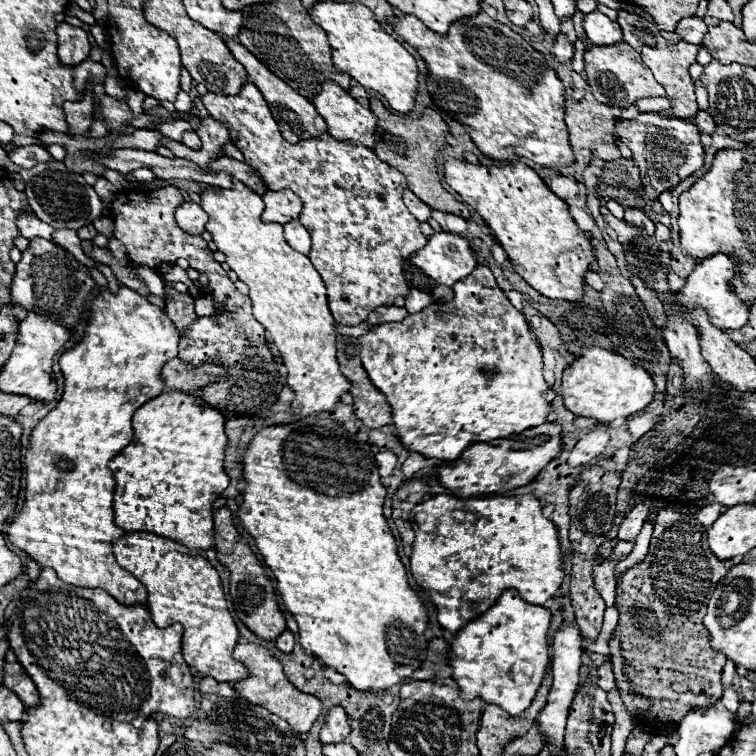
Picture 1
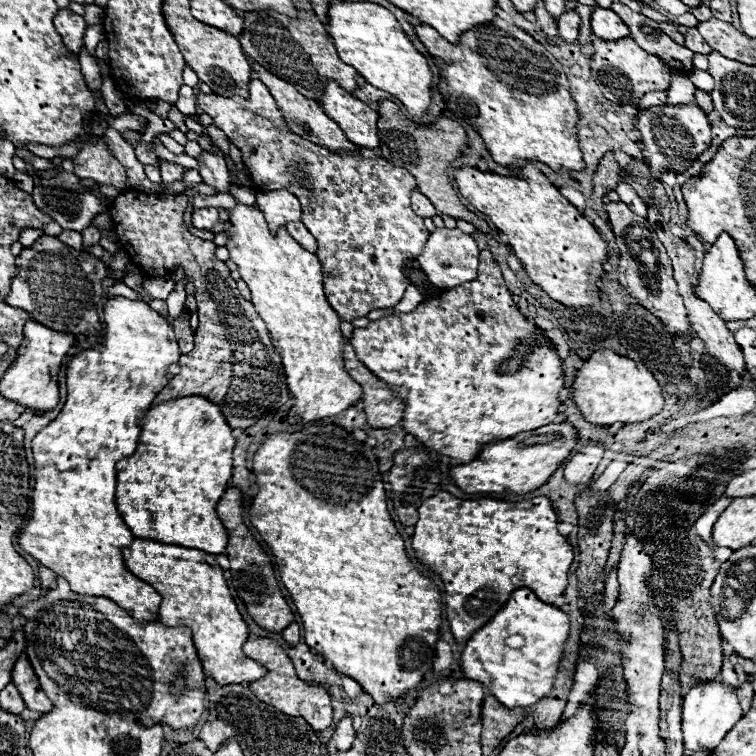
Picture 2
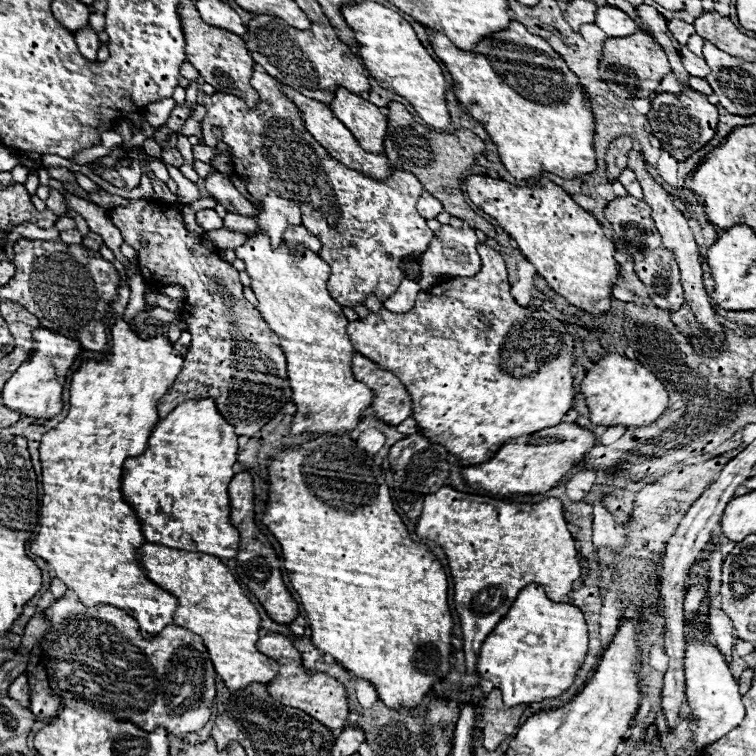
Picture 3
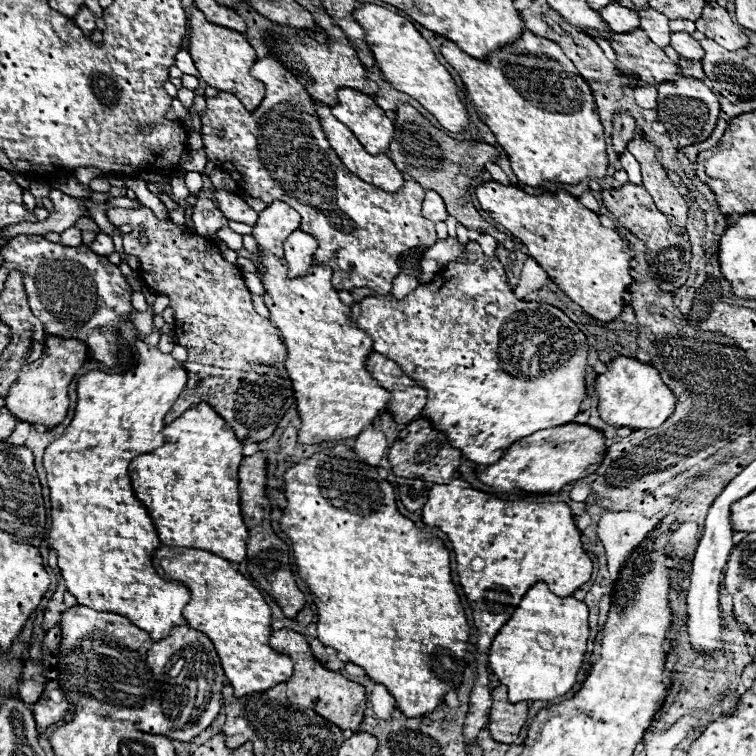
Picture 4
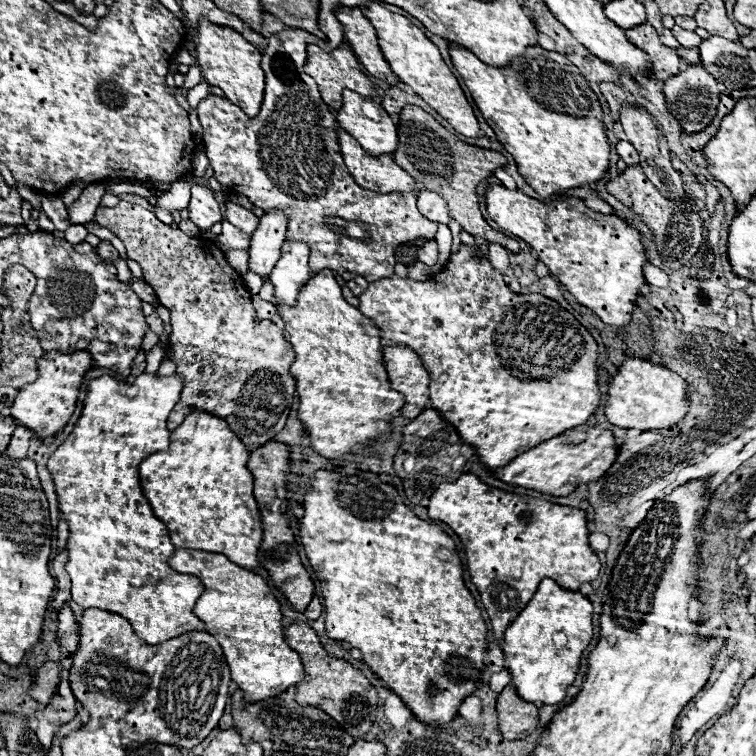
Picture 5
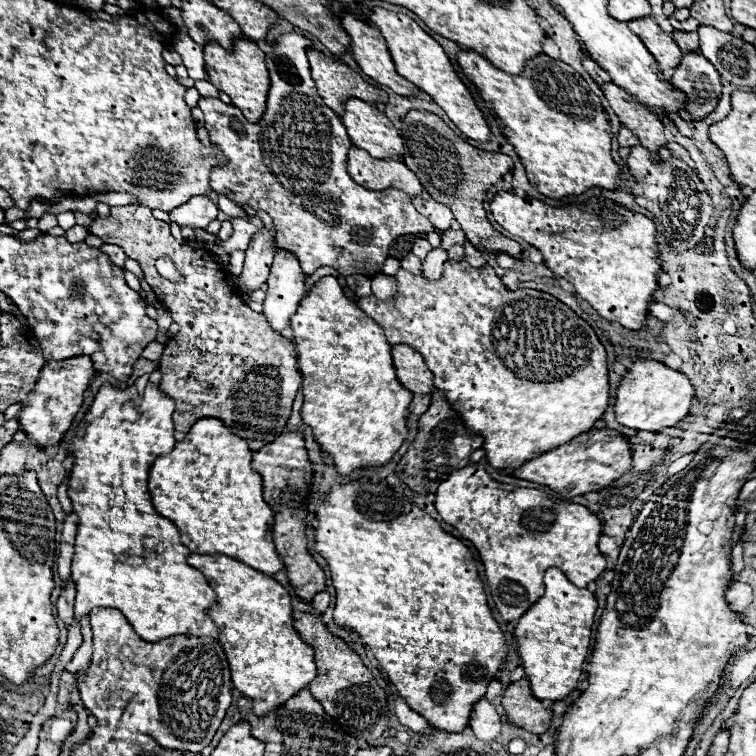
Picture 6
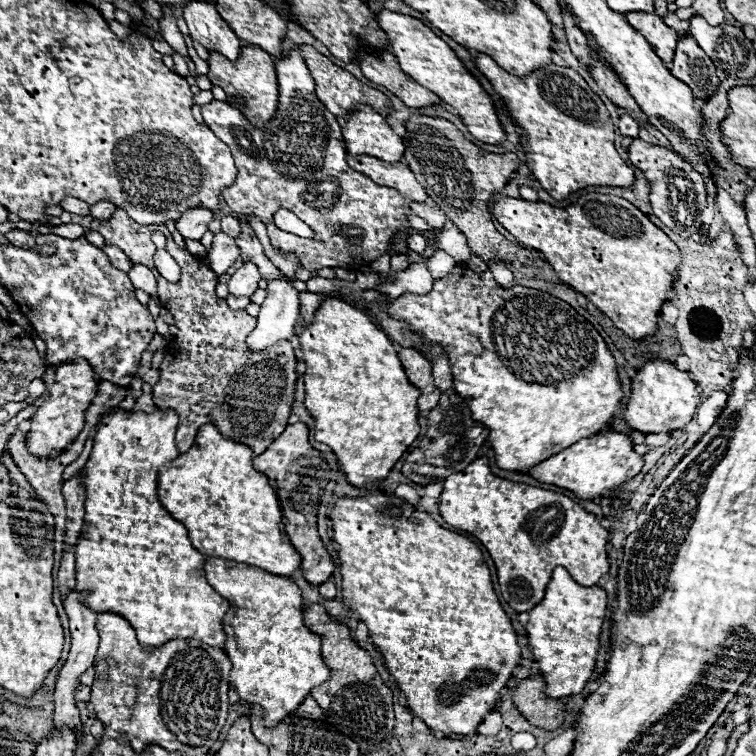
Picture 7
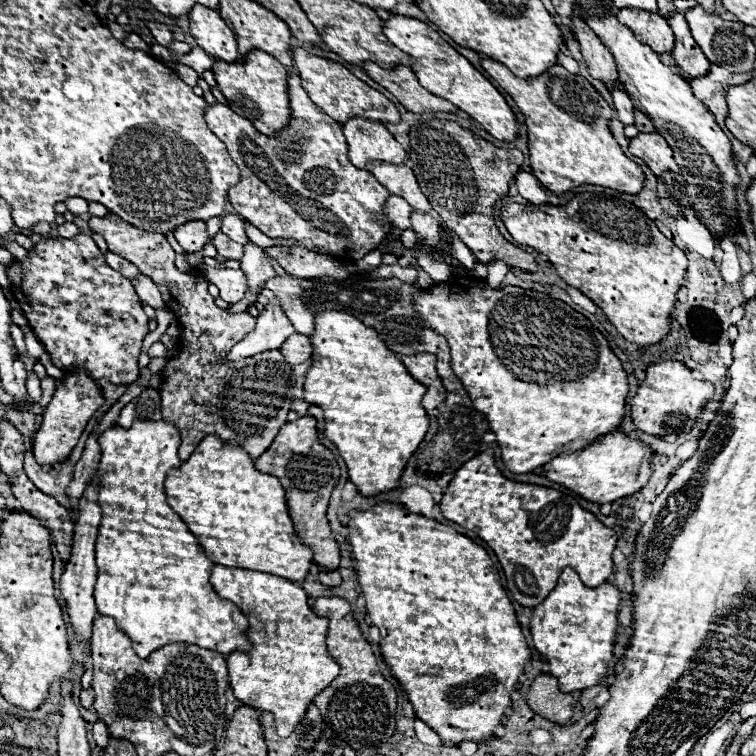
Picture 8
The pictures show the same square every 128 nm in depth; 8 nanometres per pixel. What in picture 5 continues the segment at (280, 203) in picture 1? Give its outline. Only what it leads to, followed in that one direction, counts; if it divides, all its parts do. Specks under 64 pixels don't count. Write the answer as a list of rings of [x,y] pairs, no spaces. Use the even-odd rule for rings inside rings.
[[[268,210],[260,216],[260,224],[252,234],[250,244],[250,270],[266,276],[280,260],[280,250],[288,230],[288,216],[282,210]]]

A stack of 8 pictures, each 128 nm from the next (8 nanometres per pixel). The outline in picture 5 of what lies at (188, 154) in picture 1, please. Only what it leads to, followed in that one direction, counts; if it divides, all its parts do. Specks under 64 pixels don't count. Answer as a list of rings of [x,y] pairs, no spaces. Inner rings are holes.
[[[226,202],[226,220],[246,234],[252,234],[254,228],[258,228],[258,216],[234,202]]]

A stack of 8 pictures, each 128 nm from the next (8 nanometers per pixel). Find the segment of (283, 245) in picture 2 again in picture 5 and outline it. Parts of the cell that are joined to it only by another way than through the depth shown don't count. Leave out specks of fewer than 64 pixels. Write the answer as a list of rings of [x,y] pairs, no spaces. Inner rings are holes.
[[[322,270],[314,274],[298,292],[296,306],[278,306],[278,316],[286,326],[286,338],[294,346],[296,358],[290,366],[290,374],[296,380],[296,392],[300,398],[298,418],[302,420],[310,446],[334,460],[346,458],[356,446],[366,446],[374,442],[378,436],[390,432],[390,418],[392,412],[398,412],[404,404],[404,396],[390,388],[384,360],[382,360],[382,346],[380,346],[380,332],[374,328],[372,320],[362,316],[362,312],[350,306],[344,296],[342,288],[336,282],[330,270]]]

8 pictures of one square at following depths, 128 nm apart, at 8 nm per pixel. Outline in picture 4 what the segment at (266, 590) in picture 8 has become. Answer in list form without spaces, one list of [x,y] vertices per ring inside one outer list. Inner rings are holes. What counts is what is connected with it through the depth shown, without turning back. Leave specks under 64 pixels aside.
[[[160,546],[152,554],[152,564],[164,580],[180,582],[190,590],[190,602],[182,610],[182,616],[190,628],[212,640],[224,674],[234,688],[234,696],[240,698],[250,692],[262,692],[290,678],[292,660],[268,646],[272,632],[268,604],[252,582],[236,572],[230,562],[202,550]]]

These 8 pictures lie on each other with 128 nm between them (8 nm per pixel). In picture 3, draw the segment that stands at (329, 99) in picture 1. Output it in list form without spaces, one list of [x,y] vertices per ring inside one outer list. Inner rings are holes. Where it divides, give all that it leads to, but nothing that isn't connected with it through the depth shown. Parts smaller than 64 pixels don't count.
[[[336,88],[330,110],[338,120],[342,120],[366,152],[380,154],[384,150],[388,120],[378,106],[352,92],[346,92],[346,88]]]

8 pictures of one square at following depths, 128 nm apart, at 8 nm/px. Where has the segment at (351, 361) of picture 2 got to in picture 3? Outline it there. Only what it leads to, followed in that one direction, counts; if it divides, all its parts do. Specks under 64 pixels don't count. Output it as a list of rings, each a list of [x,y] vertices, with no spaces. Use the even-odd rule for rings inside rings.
[[[360,354],[352,356],[354,378],[364,382],[372,392],[372,410],[374,416],[390,426],[398,426],[412,414],[412,400],[404,384],[390,372],[378,368],[372,360],[362,358]]]

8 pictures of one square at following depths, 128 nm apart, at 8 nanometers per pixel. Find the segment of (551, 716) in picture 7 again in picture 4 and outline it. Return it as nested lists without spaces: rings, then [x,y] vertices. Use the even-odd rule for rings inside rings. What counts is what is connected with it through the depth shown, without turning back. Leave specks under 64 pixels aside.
[[[498,686],[492,690],[492,706],[488,714],[488,730],[496,742],[510,744],[518,738],[524,722],[528,718],[526,702],[508,702],[506,686]]]

